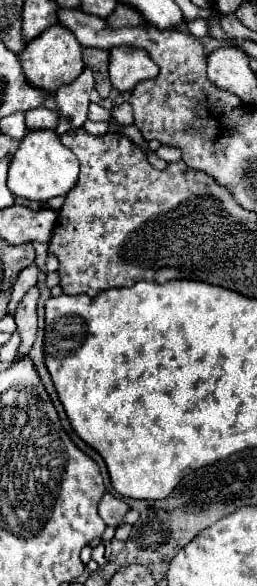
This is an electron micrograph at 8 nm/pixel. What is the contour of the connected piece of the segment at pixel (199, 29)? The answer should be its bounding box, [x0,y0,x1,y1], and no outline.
[186,17,208,37]

